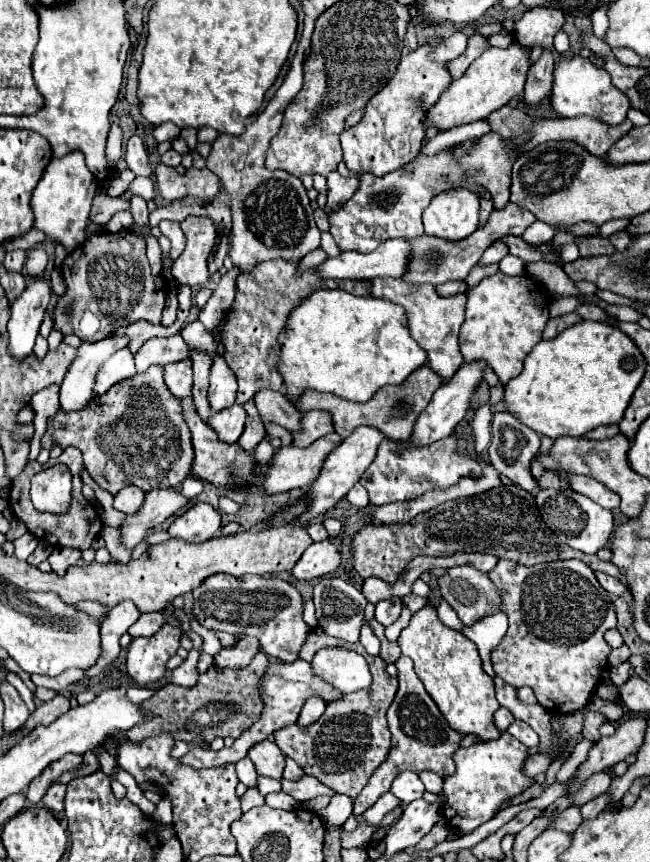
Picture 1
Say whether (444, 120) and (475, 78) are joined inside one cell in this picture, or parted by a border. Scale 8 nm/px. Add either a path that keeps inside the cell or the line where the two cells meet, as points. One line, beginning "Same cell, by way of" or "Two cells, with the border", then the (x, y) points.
Same cell, by way of (462, 94)

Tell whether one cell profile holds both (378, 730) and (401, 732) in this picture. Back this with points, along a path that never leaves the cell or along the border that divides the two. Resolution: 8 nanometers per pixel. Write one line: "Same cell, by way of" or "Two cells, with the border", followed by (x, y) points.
Two cells, with the border (366, 784), (371, 780), (372, 774), (388, 759), (388, 754), (392, 749), (392, 735), (388, 726), (387, 711), (392, 705), (399, 688), (397, 677)

